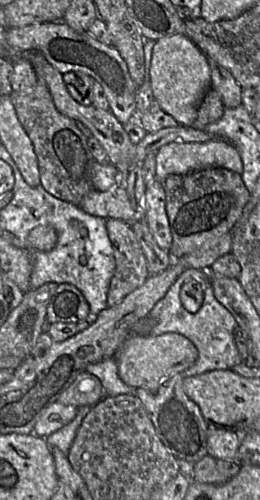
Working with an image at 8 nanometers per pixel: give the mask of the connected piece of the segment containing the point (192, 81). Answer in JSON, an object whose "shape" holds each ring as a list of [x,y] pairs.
{"shape":[[[185,35],[163,37],[157,39],[153,46],[148,78],[155,101],[161,109],[176,119],[178,124],[189,126],[196,119],[199,104],[211,88],[209,58]]]}

